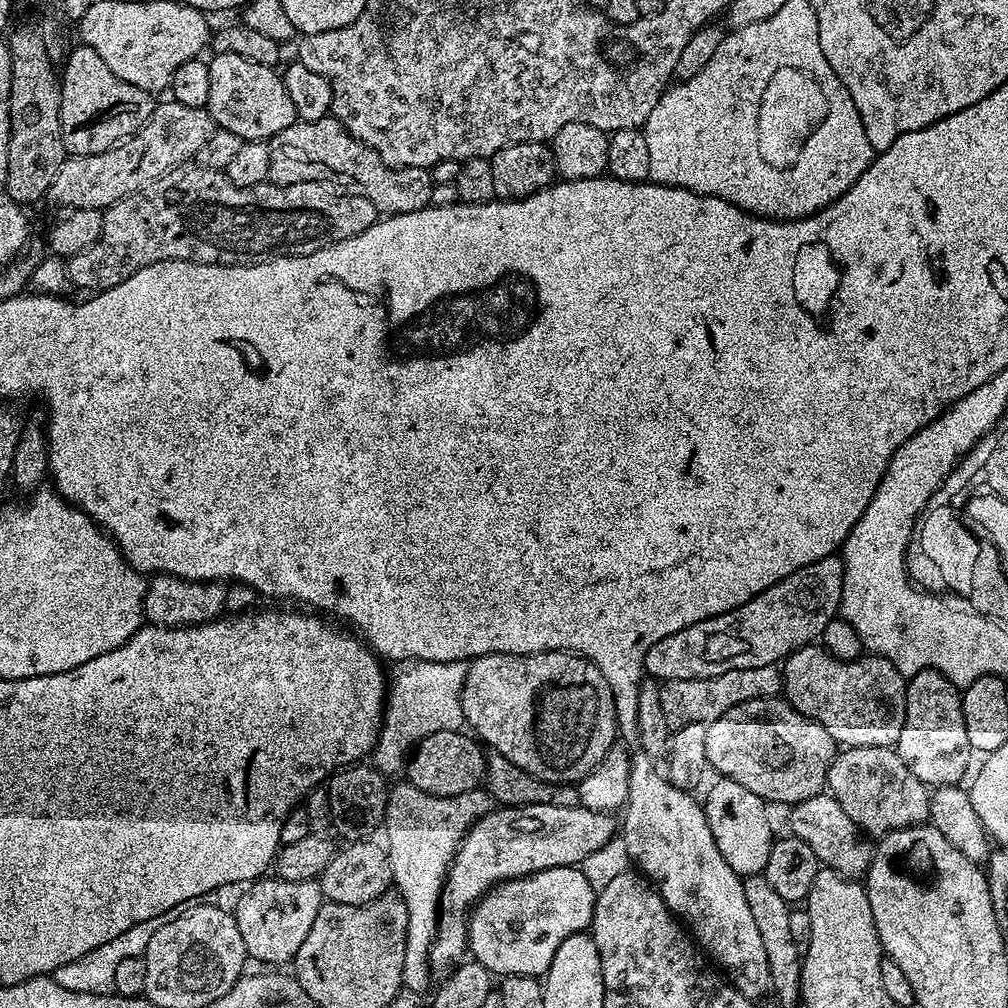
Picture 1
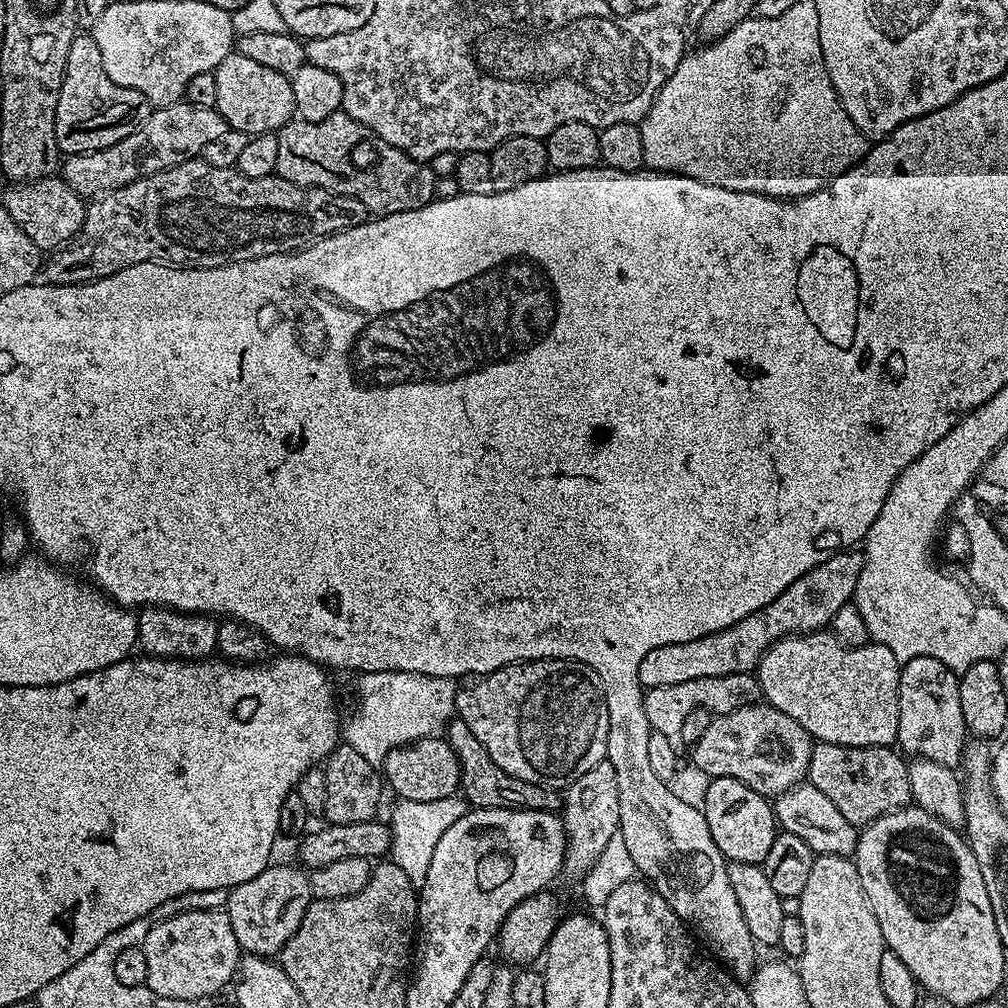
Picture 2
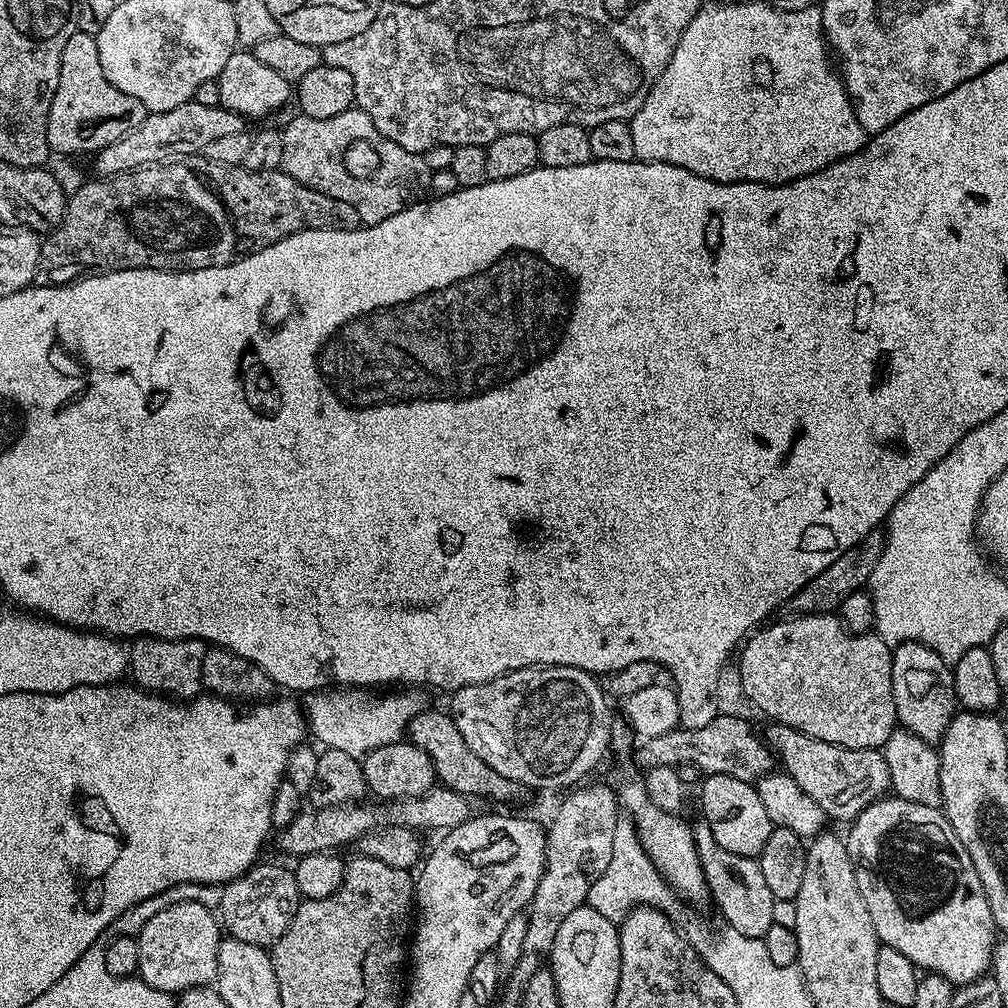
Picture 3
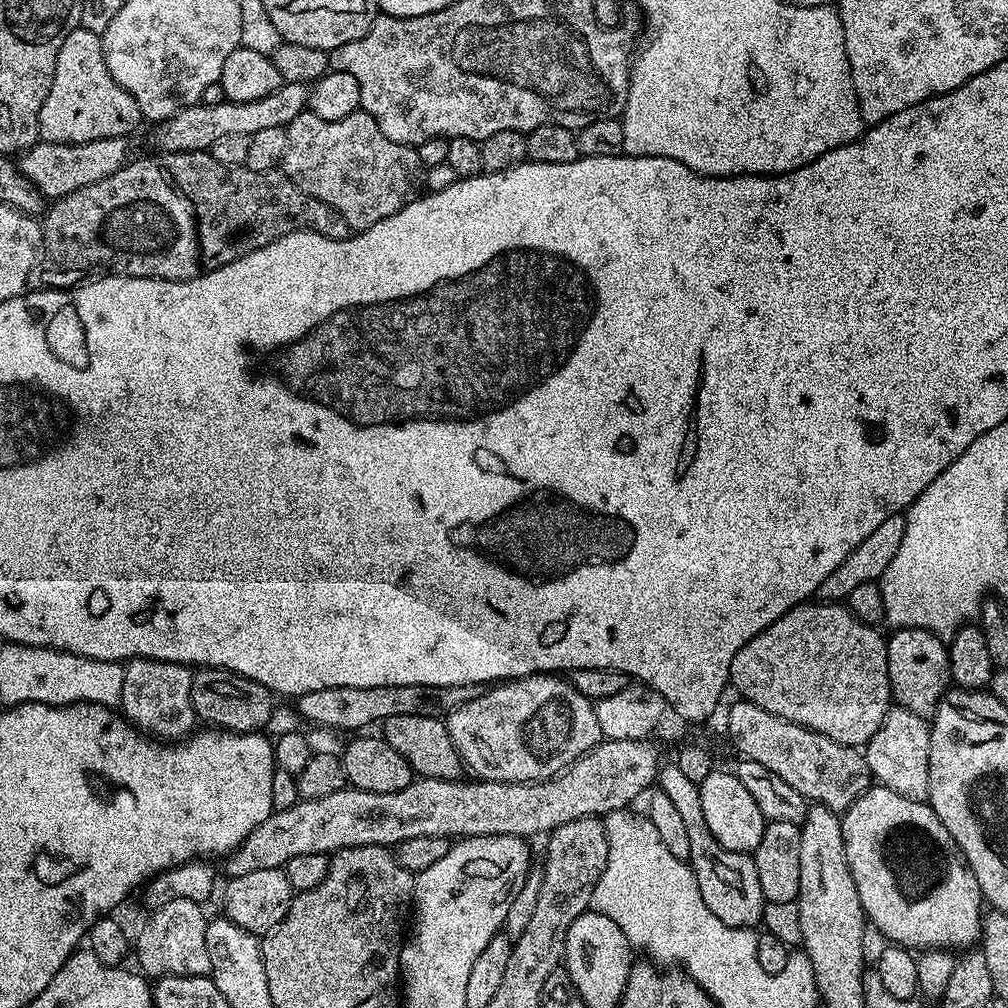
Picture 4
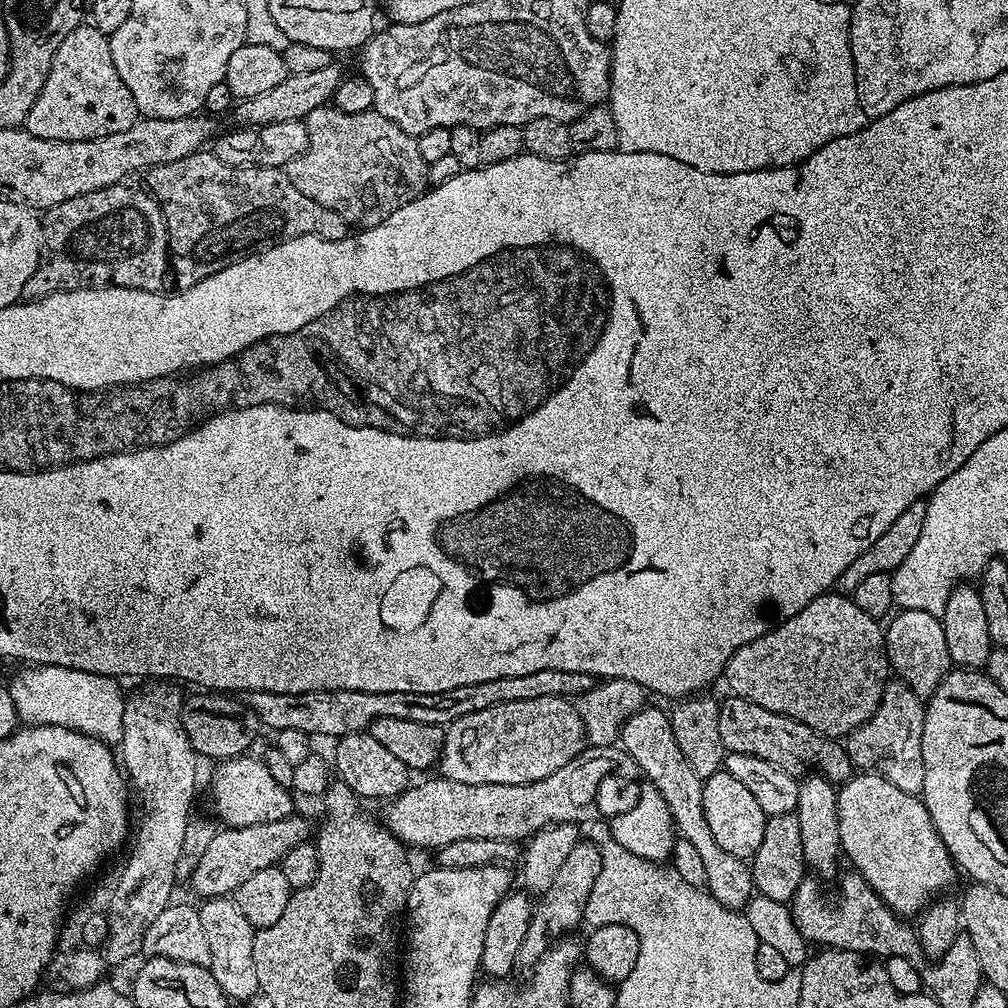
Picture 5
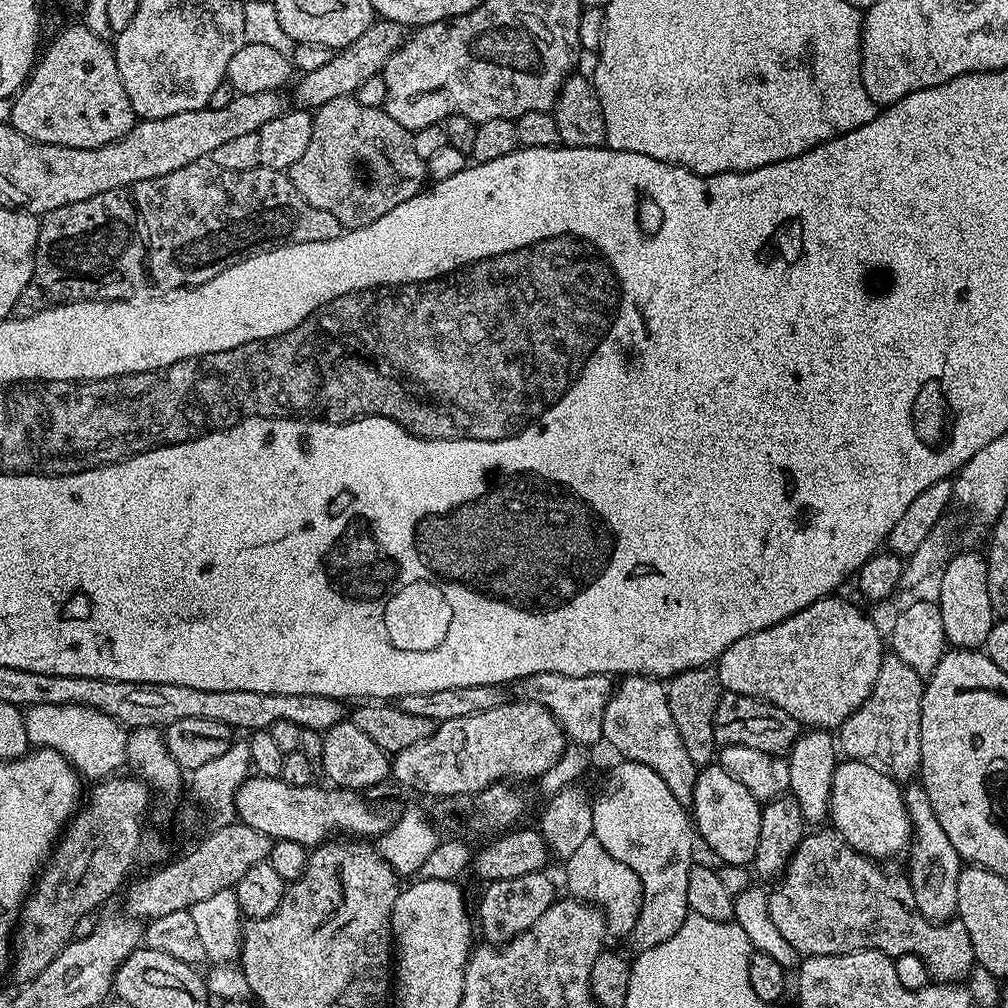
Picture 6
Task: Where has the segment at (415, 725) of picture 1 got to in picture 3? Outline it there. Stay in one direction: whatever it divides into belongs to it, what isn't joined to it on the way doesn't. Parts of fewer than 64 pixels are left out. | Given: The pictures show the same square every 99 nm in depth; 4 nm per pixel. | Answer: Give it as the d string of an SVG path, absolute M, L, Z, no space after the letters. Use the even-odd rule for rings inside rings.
M340 686L335 690L337 692L317 690L303 693L306 728L317 745L342 750L357 758L368 756L378 746L401 743L408 723L422 711L422 704L412 690L388 690L385 696L376 697L363 696L360 693L363 691L356 686Z

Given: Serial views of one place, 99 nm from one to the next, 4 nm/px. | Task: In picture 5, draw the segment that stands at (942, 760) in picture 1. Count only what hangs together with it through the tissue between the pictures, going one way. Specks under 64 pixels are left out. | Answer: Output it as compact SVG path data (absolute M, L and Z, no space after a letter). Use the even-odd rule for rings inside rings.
M905 608L897 611L888 622L884 628L884 644L888 647L891 671L910 686L915 696L932 696L953 667L950 649L946 647L943 619L934 614L926 614L926 610Z

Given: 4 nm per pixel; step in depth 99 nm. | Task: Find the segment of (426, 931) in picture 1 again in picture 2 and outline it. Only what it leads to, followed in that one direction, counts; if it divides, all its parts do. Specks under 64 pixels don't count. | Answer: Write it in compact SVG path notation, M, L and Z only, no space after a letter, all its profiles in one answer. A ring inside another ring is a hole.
M459 795L450 798L438 798L438 802L410 802L409 800L397 799L392 808L392 850L390 853L391 863L396 864L409 876L412 883L419 886L426 878L426 870L430 870L430 858L434 858L434 849L438 846L442 834L458 822L466 811L466 804Z

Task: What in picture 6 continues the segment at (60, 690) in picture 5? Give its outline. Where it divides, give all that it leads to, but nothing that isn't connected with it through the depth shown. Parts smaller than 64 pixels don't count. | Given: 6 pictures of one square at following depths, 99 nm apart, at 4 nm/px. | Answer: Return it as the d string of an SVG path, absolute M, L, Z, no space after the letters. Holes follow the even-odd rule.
M29 704L23 709L26 738L33 749L52 748L72 763L81 777L99 782L125 767L128 732L110 714L89 704Z

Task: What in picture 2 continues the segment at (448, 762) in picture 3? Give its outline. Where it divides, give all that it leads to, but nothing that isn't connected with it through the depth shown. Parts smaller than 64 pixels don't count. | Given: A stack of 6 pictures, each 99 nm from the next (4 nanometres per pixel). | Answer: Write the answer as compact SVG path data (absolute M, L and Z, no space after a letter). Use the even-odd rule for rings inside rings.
M458 718L449 720L446 725L446 739L460 763L460 792L472 808L521 808L554 813L561 811L562 796L557 789L534 782L522 782L522 778L506 774L506 770L502 770L502 766L498 766L492 761L490 754L486 754L486 746L482 746L482 742L474 738L466 722Z

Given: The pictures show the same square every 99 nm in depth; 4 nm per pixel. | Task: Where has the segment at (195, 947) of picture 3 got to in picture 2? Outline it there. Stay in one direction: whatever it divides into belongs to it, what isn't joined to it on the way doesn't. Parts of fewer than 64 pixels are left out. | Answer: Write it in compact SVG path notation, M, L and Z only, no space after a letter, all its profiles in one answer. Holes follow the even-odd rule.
M200 907L193 912L183 912L177 916L166 916L157 919L152 925L150 934L143 942L146 954L147 987L154 994L174 998L175 1000L194 1000L203 1002L207 996L220 992L233 983L242 959L242 949L238 938L234 938L234 926L230 926L227 911L207 912L207 907Z

